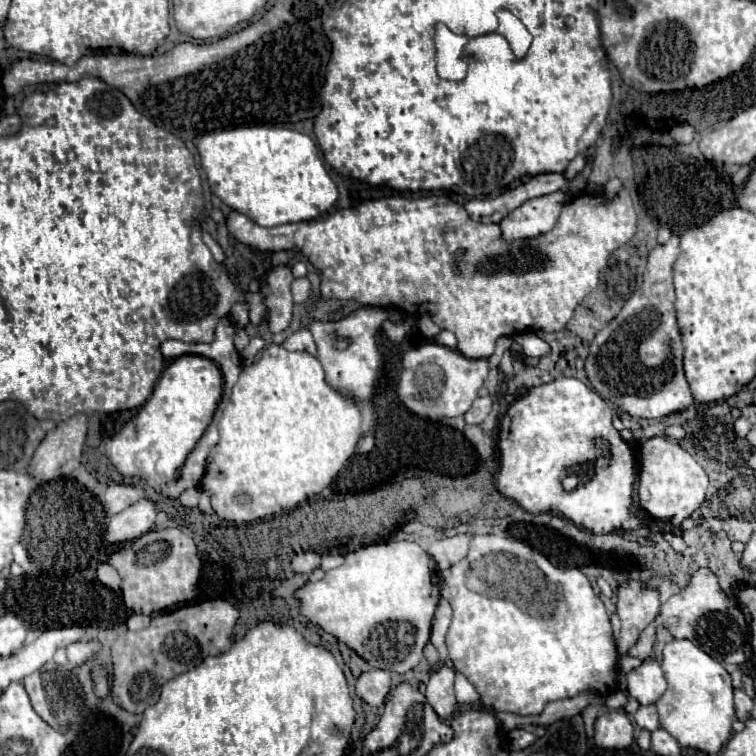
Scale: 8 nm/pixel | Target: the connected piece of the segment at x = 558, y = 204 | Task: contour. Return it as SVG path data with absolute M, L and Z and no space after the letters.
M554 191L542 197L534 197L508 213L500 221L500 229L504 237L508 239L526 239L526 237L538 237L540 233L546 233L556 225L556 219L560 215L562 205L566 203L564 191Z

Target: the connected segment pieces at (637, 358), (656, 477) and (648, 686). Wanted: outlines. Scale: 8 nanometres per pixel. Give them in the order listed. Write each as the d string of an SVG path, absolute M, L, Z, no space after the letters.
M672 233L670 241L664 245L656 245L646 263L644 271L644 283L640 289L632 293L632 297L624 303L622 311L604 327L596 333L590 353L586 357L584 369L590 387L608 403L618 407L618 411L630 415L630 417L640 417L640 419L662 419L666 415L678 413L688 409L694 403L694 397L690 393L688 381L684 377L682 369L682 337L680 329L676 323L676 309L674 309L674 285L672 285L672 263L678 257L678 241L680 237Z
M660 435L642 443L640 447L640 483L638 483L638 499L640 507L658 521L666 521L672 527L680 527L680 523L696 509L700 509L706 501L708 475L702 465L682 449L674 439Z
M654 657L644 659L640 667L636 667L626 675L626 681L628 681L628 693L634 699L638 699L640 705L656 703L666 689L662 665Z

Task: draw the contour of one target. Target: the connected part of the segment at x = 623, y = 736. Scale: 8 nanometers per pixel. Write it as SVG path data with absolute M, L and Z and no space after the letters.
M612 711L596 719L594 743L600 749L628 749L634 743L634 727L624 711Z

